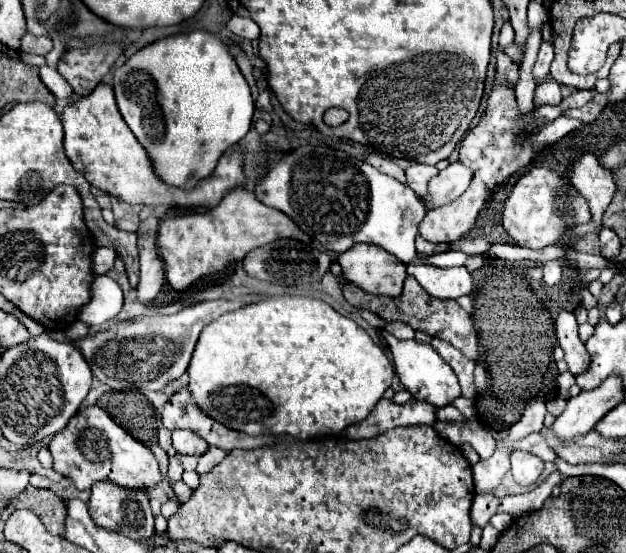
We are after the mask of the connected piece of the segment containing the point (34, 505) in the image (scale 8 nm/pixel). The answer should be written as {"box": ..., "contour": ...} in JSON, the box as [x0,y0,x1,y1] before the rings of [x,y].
{"box":[22,486,66,534],"contour":[[[28,486],[22,494],[22,508],[32,510],[48,532],[64,534],[64,520],[66,520],[66,506],[62,498],[52,490],[38,490]]]}

